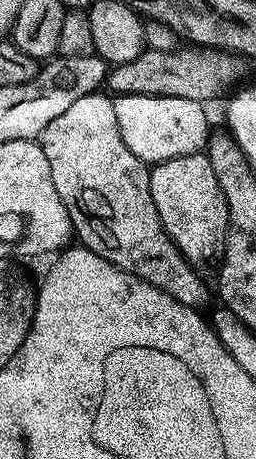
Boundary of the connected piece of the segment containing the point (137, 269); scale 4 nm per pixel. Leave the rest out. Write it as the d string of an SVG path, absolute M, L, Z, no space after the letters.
M104 93L84 94L82 98L75 100L75 104L71 104L71 108L67 108L67 112L55 116L55 120L51 120L47 128L43 128L39 141L43 156L47 156L47 165L51 168L55 192L67 208L76 241L85 249L103 256L103 260L107 260L112 266L118 266L147 284L167 292L167 296L179 300L179 304L200 307L200 302L205 298L206 283L189 265L163 228L159 212L155 208L155 200L151 200L150 167L135 157L127 144L123 144L113 104L114 99Z

